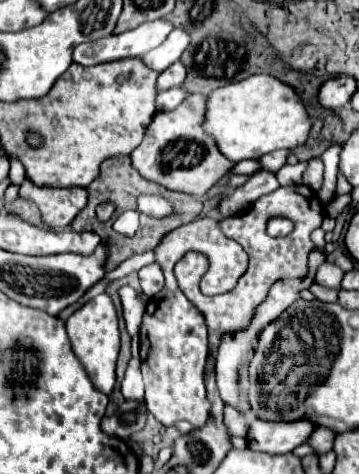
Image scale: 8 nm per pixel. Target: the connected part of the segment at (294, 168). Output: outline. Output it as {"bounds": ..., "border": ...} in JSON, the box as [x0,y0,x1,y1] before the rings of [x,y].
{"bounds":[276,162,308,186],"border":[[[298,162],[295,165],[285,164],[276,173],[276,177],[280,186],[302,184],[302,176],[307,165],[308,162]]]}

